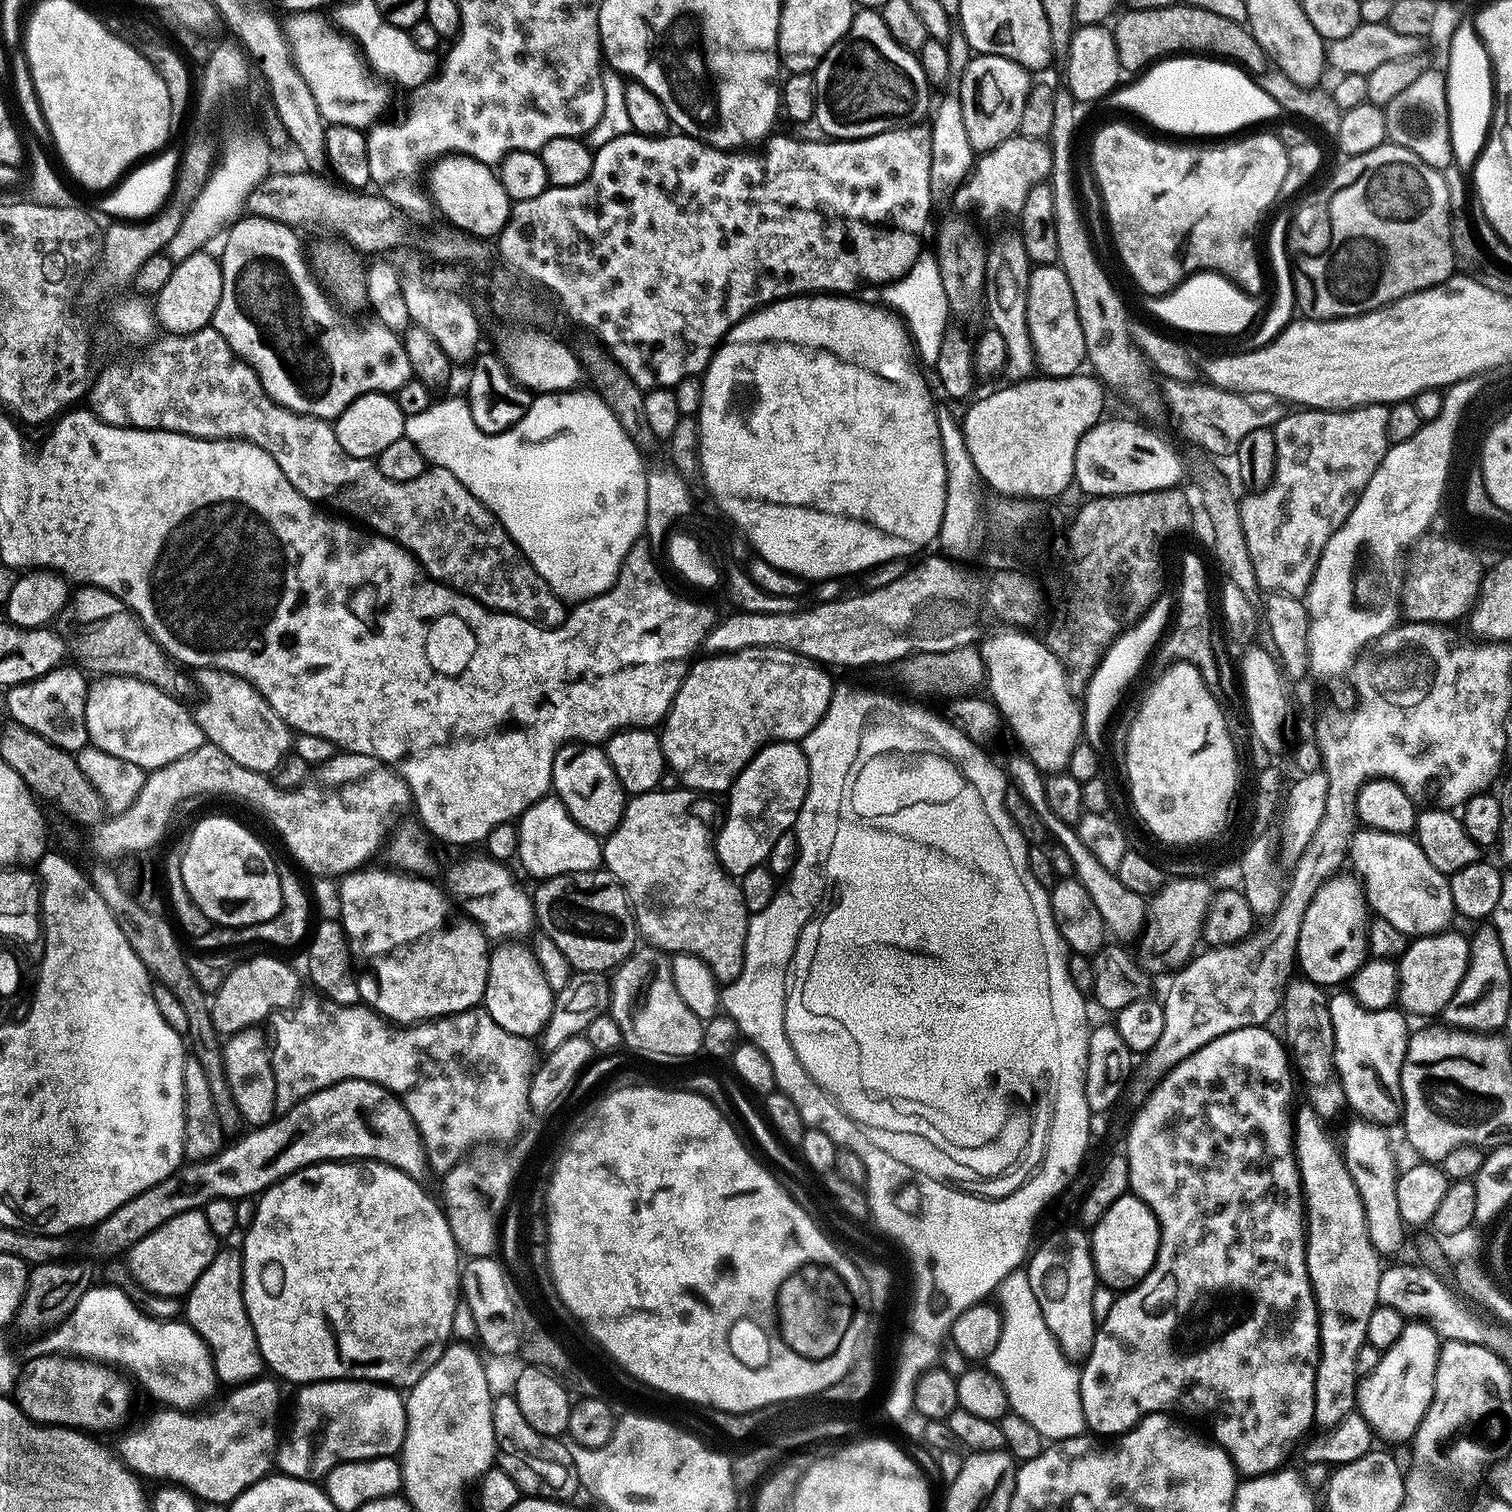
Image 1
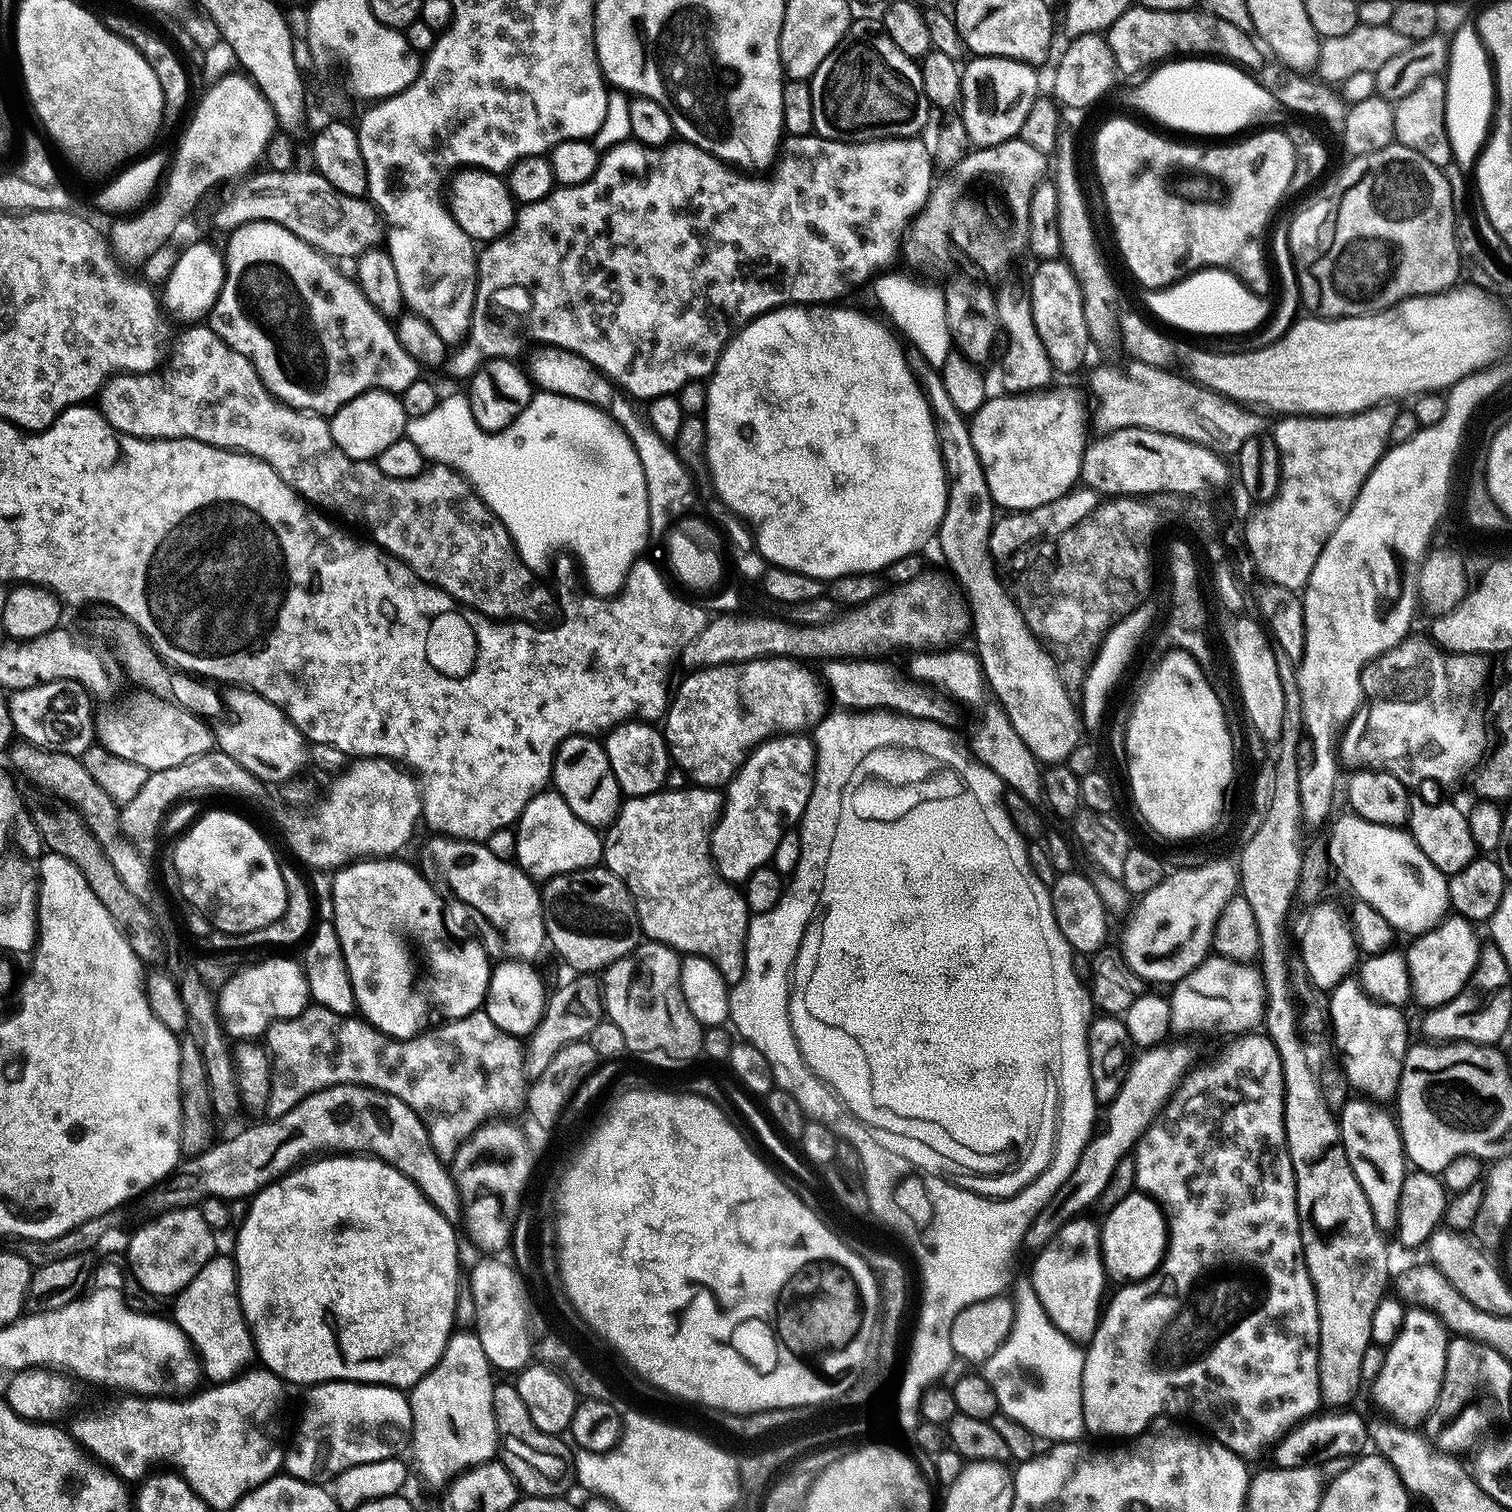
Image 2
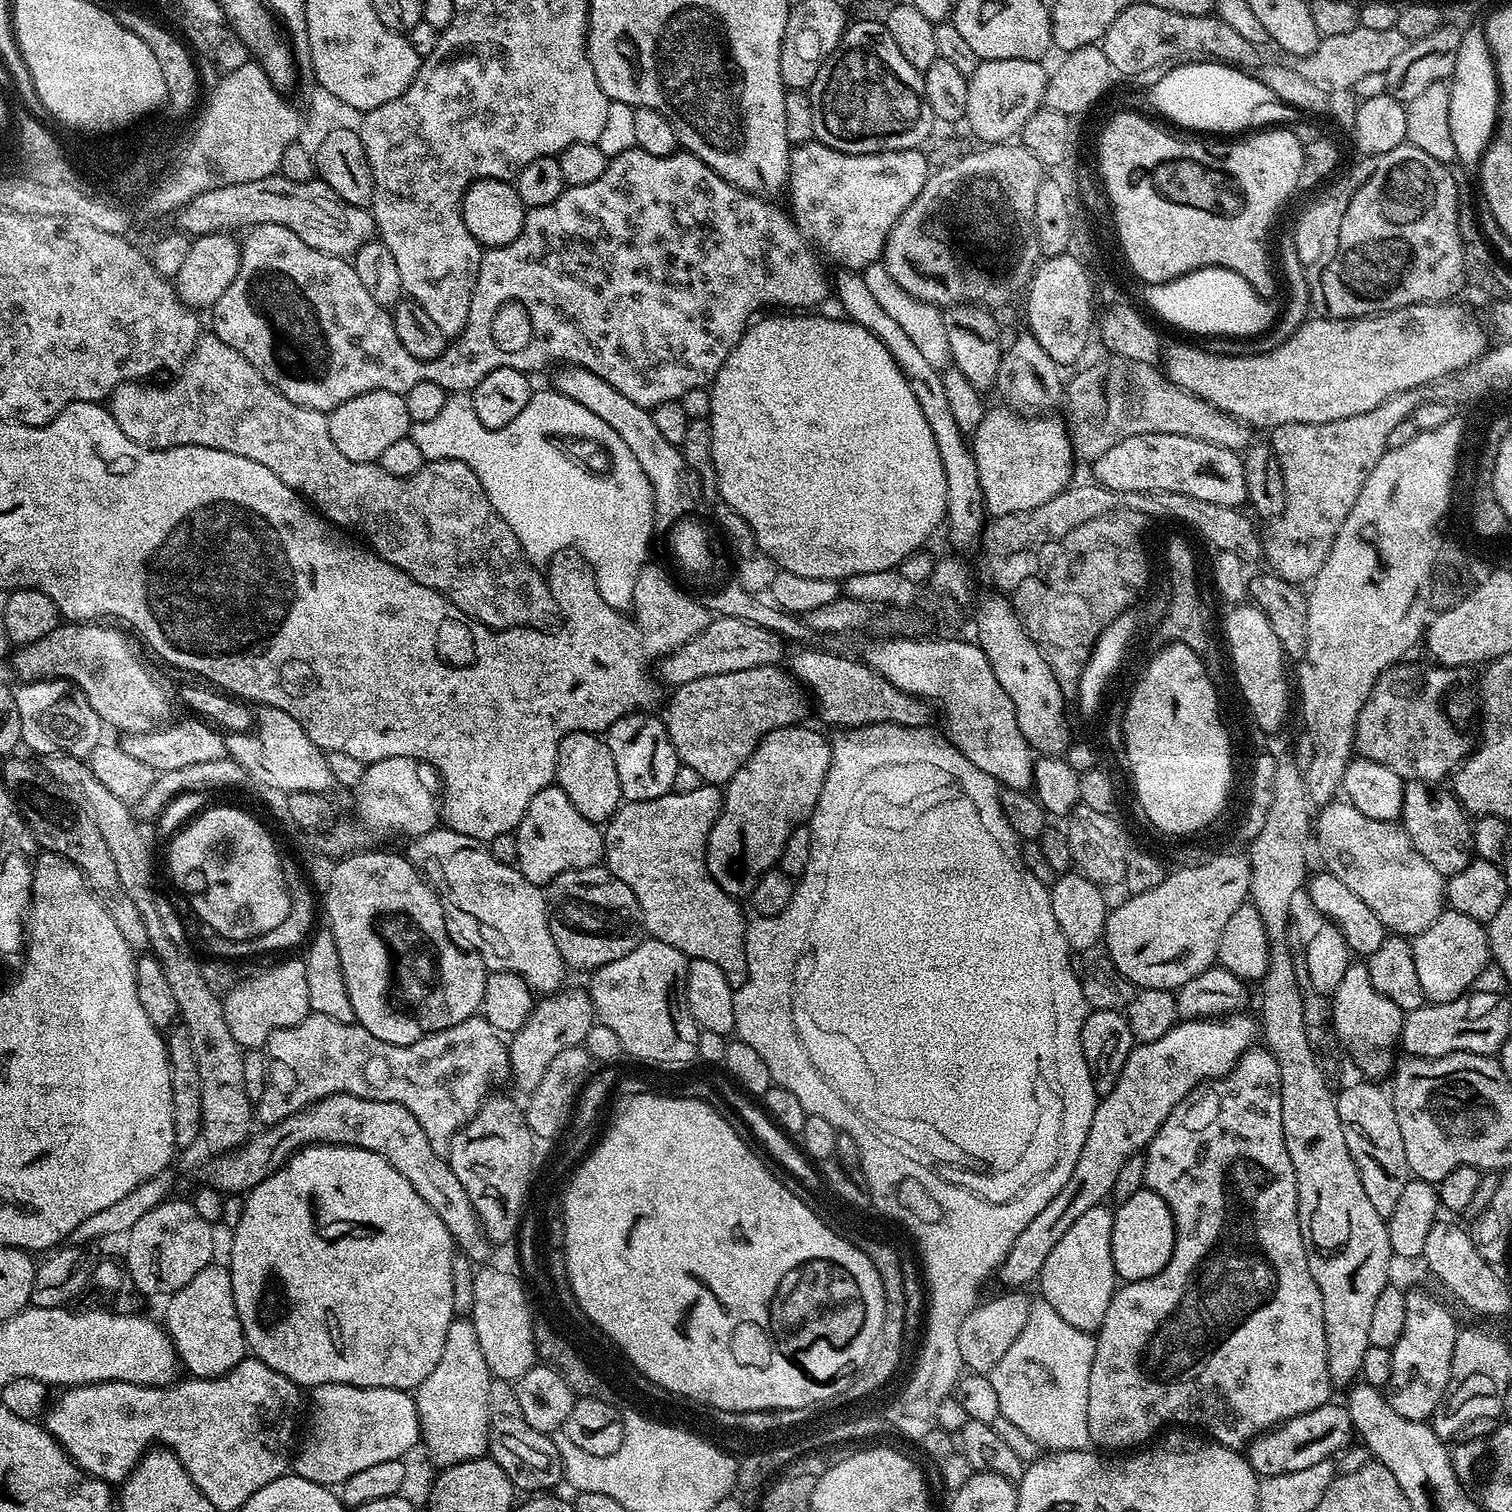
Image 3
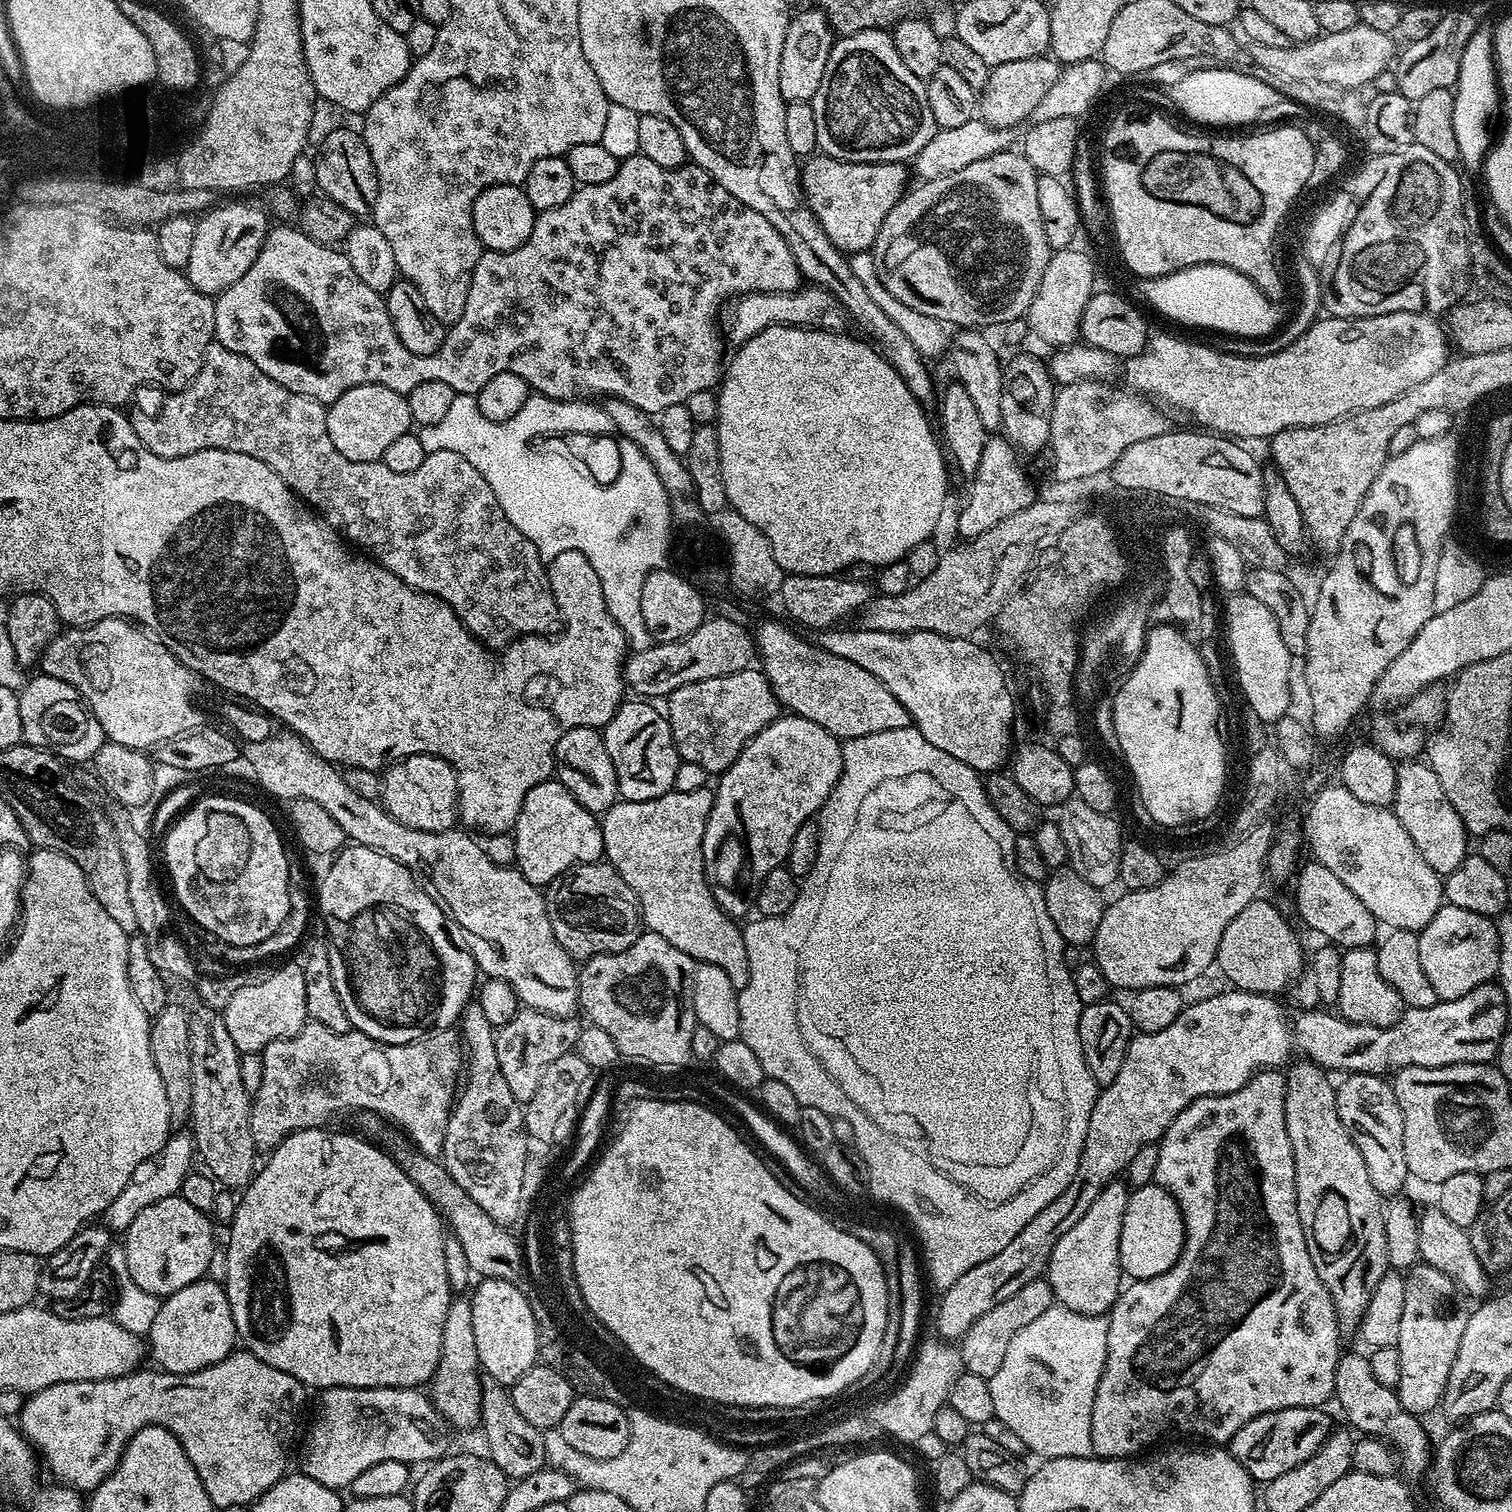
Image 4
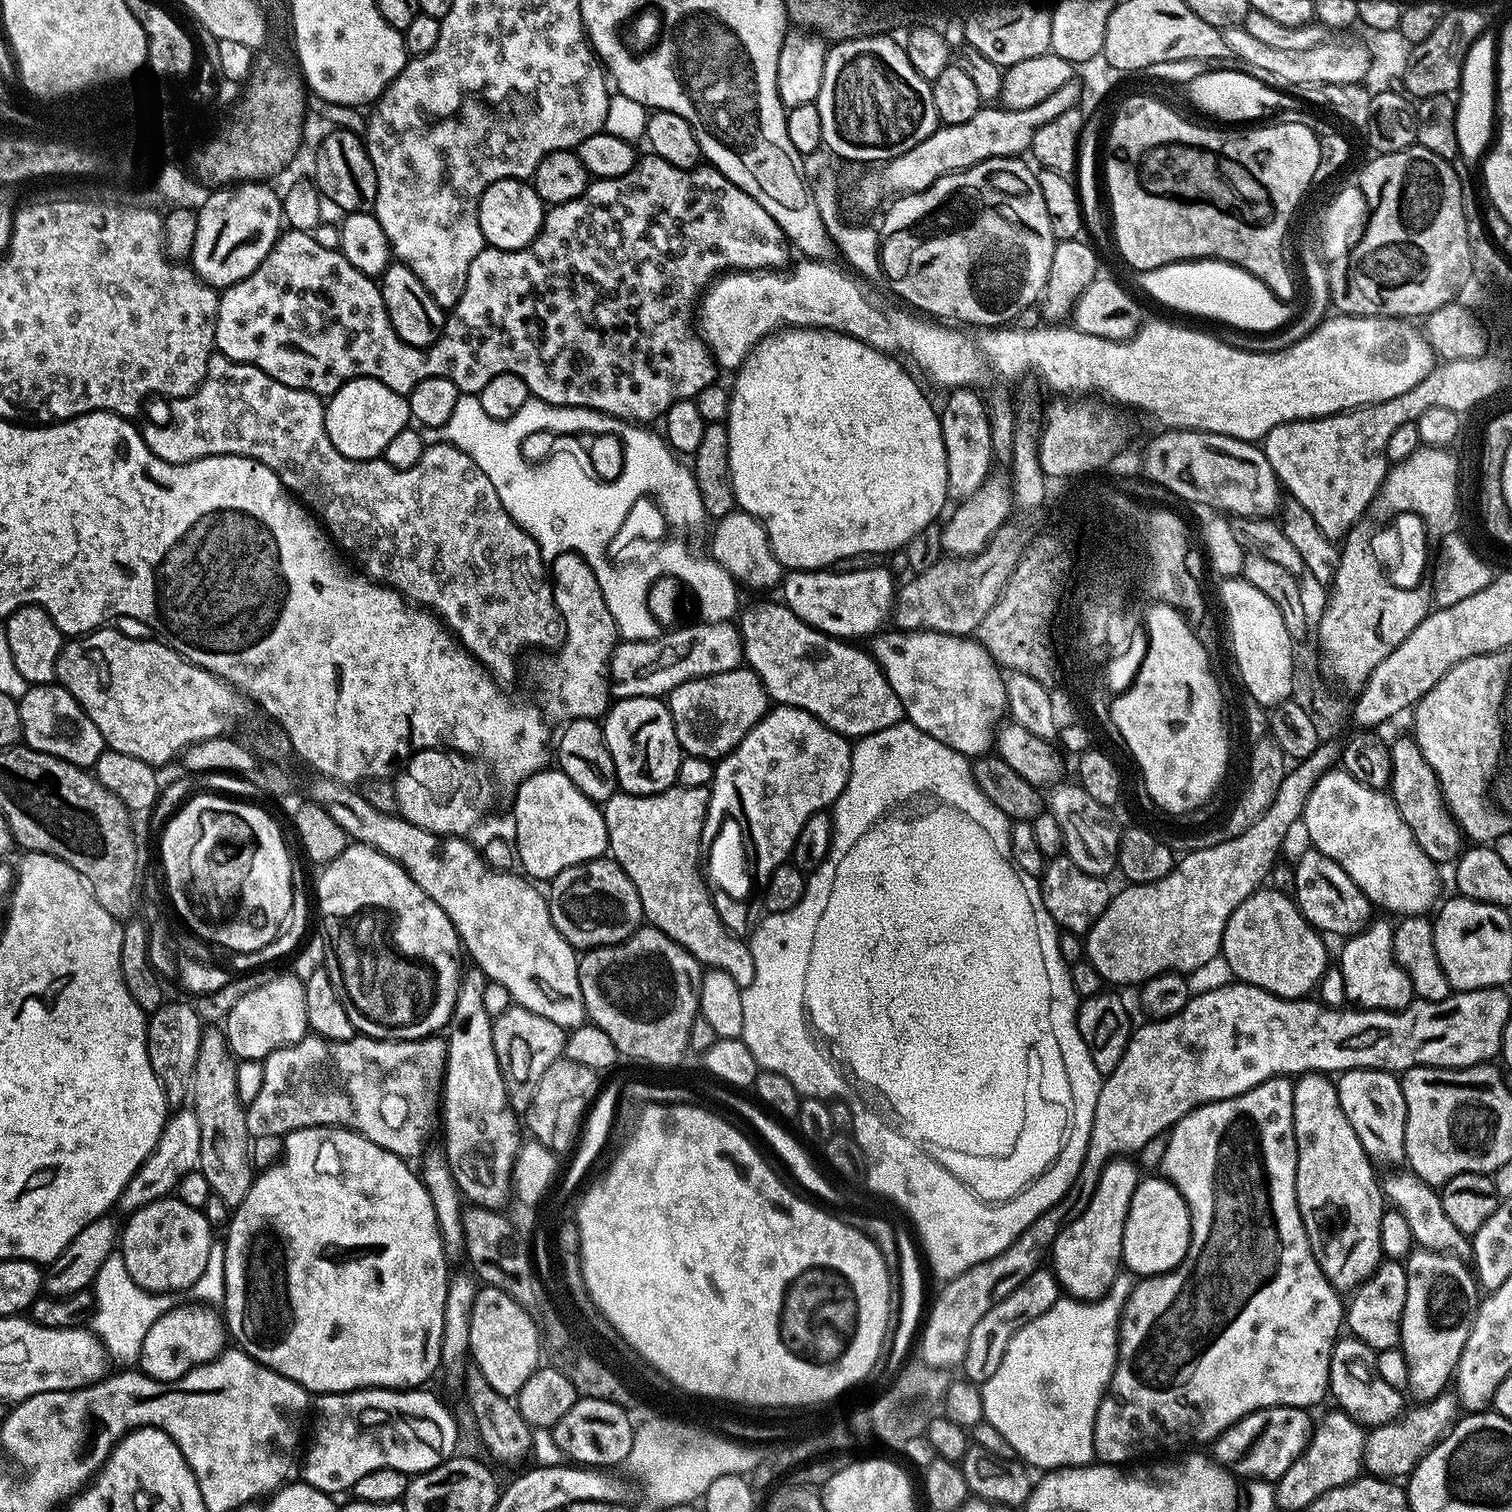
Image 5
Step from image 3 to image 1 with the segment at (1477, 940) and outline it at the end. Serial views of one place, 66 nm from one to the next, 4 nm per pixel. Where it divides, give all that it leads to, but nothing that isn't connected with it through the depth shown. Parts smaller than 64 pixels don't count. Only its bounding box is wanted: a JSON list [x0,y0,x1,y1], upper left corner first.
[1398,930,1469,1017]

